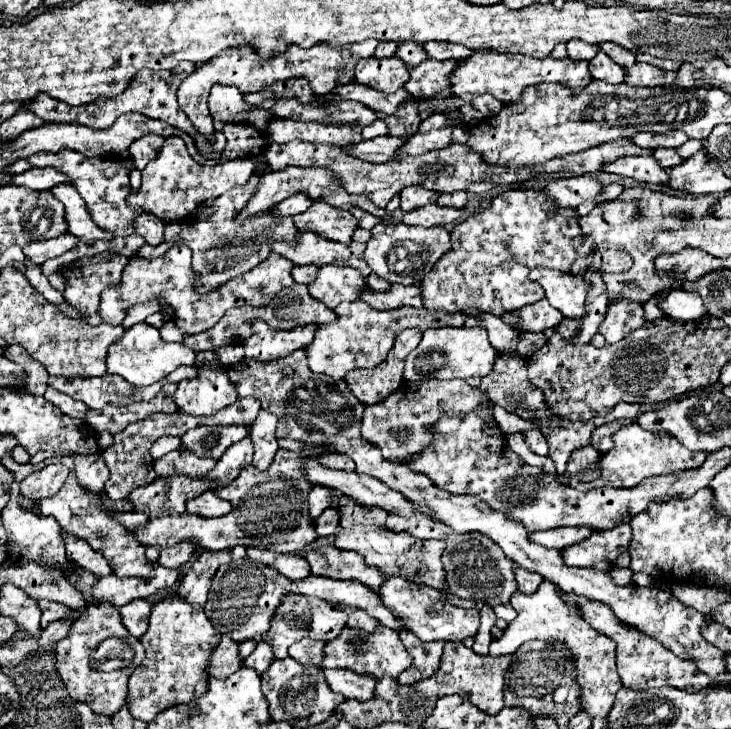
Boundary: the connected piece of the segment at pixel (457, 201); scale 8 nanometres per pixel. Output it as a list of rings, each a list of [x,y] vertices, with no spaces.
[[[452,192],[452,194],[440,194],[438,198],[440,206],[452,206],[452,208],[464,208],[468,204],[466,192]]]

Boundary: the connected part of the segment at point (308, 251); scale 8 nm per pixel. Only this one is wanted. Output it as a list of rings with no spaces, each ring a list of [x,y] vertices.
[[[298,232],[296,246],[290,246],[284,242],[274,242],[272,248],[276,254],[292,260],[298,266],[304,266],[304,264],[314,264],[318,268],[322,268],[326,264],[352,266],[366,276],[372,290],[386,292],[390,288],[390,284],[386,280],[380,280],[376,276],[376,272],[372,272],[372,268],[368,268],[368,264],[364,260],[364,244],[352,242],[348,246],[348,244],[340,244],[340,242],[328,242],[312,232]]]

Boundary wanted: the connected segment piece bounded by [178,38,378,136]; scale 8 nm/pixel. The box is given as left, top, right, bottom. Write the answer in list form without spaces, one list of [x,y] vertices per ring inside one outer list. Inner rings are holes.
[[[372,38],[364,40],[364,42],[358,42],[358,44],[348,44],[344,48],[330,48],[328,44],[316,44],[308,50],[304,50],[304,48],[298,48],[298,46],[290,46],[288,52],[278,54],[276,58],[270,58],[268,62],[260,62],[258,54],[252,48],[246,48],[246,46],[244,48],[228,48],[218,58],[202,64],[202,68],[196,68],[180,84],[178,102],[180,102],[180,108],[186,112],[186,116],[192,118],[194,128],[200,134],[210,136],[210,134],[214,134],[214,122],[208,116],[208,94],[210,94],[210,88],[214,84],[236,86],[242,94],[250,94],[250,92],[260,92],[260,88],[270,86],[278,80],[306,78],[310,82],[312,90],[316,92],[316,96],[324,96],[340,84],[354,82],[354,66],[362,58],[372,58],[376,46],[378,46],[378,40],[372,40]]]

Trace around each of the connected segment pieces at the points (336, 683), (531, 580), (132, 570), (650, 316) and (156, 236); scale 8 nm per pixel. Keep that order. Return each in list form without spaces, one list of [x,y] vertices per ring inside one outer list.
[[[324,670],[324,676],[334,692],[356,700],[372,698],[378,682],[374,676],[360,676],[348,670]]]
[[[516,568],[516,582],[520,592],[532,594],[542,584],[542,576],[538,572],[528,572],[526,568]]]
[[[8,454],[8,456],[2,458],[4,468],[8,468],[8,472],[14,474],[14,480],[16,480],[16,482],[20,482],[22,478],[26,478],[30,472],[40,470],[44,468],[44,466],[52,463],[61,462],[62,464],[66,464],[66,466],[70,466],[70,476],[68,476],[66,484],[62,486],[62,490],[60,490],[56,496],[44,498],[44,500],[40,500],[40,502],[20,500],[20,506],[26,508],[26,510],[30,510],[32,506],[38,506],[44,516],[54,516],[56,522],[60,524],[60,528],[62,528],[64,532],[72,532],[74,536],[84,538],[96,552],[100,552],[100,554],[108,560],[108,564],[112,566],[114,576],[118,576],[118,578],[136,576],[136,578],[140,578],[140,580],[150,580],[154,566],[152,566],[152,562],[144,556],[144,550],[146,550],[146,548],[144,548],[144,546],[132,536],[132,532],[128,532],[120,522],[112,520],[112,512],[110,512],[106,506],[100,504],[100,496],[102,496],[102,494],[94,494],[94,492],[88,492],[86,488],[80,488],[78,480],[76,480],[76,474],[74,474],[74,462],[72,462],[70,456],[66,456],[66,458],[51,457],[37,465],[18,464],[18,462],[14,462],[12,454]]]
[[[657,295],[653,296],[650,300],[648,300],[642,305],[644,314],[646,314],[647,321],[651,322],[664,316],[663,312],[660,312],[660,308],[658,307],[657,302],[655,302],[658,301],[657,298]]]
[[[144,212],[142,216],[136,218],[134,228],[150,246],[158,246],[164,240],[164,222],[148,212]]]

